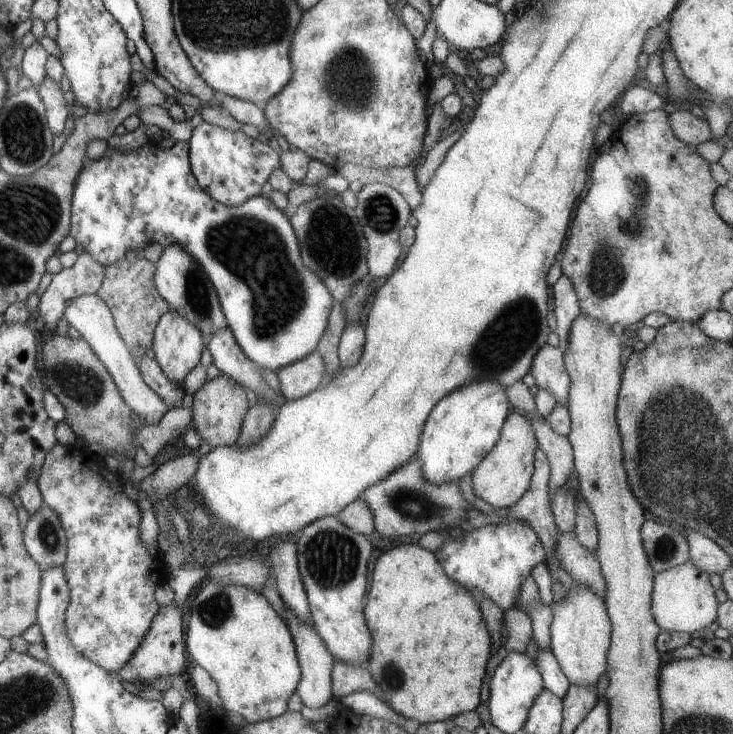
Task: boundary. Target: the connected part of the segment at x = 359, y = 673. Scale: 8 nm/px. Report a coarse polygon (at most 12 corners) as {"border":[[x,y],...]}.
{"border":[[336,661],[332,699],[362,690],[386,703],[368,669]]}

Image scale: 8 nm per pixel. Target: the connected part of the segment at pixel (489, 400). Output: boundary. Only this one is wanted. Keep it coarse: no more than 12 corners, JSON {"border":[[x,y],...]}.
{"border":[[498,381],[450,392],[423,426],[423,480],[458,481],[510,412]]}

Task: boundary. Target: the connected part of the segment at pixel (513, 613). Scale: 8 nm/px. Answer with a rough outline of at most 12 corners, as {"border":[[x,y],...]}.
{"border":[[516,606],[503,614],[506,650],[524,653],[531,618]]}

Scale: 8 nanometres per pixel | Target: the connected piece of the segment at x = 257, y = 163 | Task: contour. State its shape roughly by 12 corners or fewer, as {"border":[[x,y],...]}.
{"border":[[202,122],[192,174],[223,205],[262,193],[280,156],[268,144]]}

